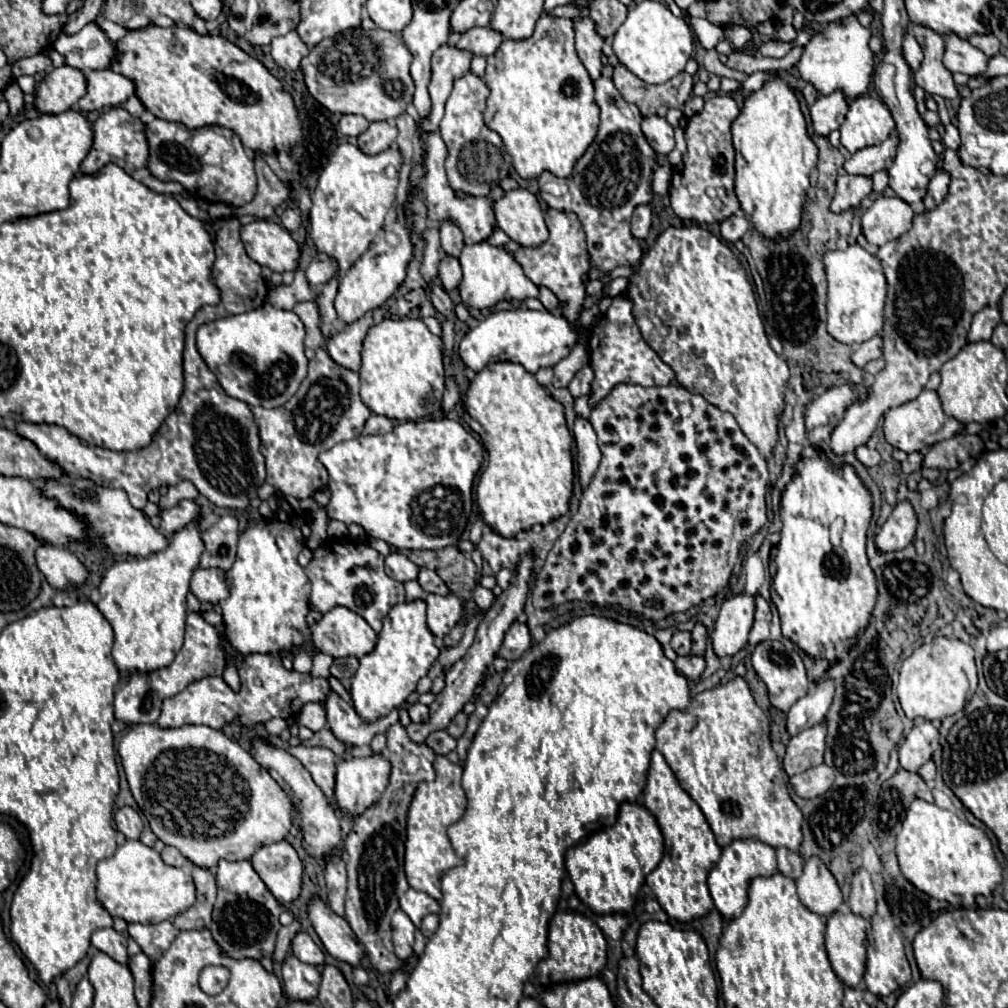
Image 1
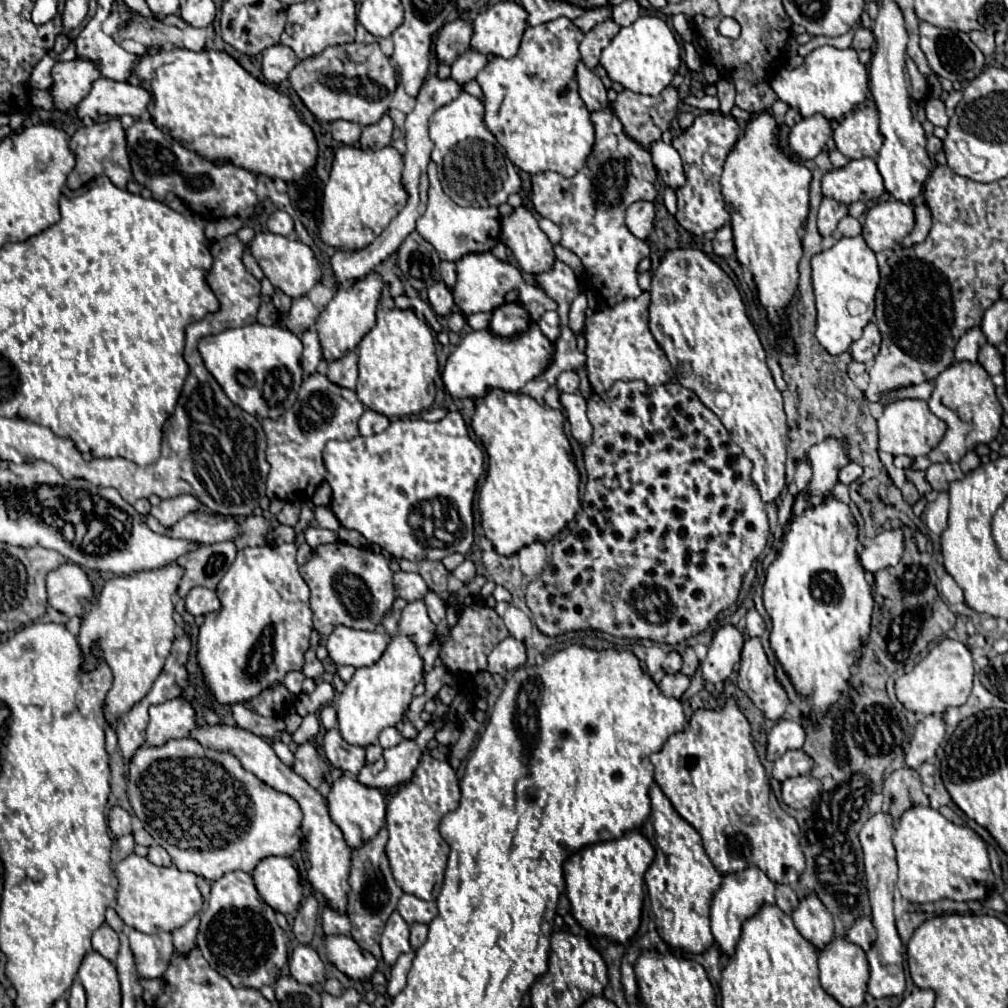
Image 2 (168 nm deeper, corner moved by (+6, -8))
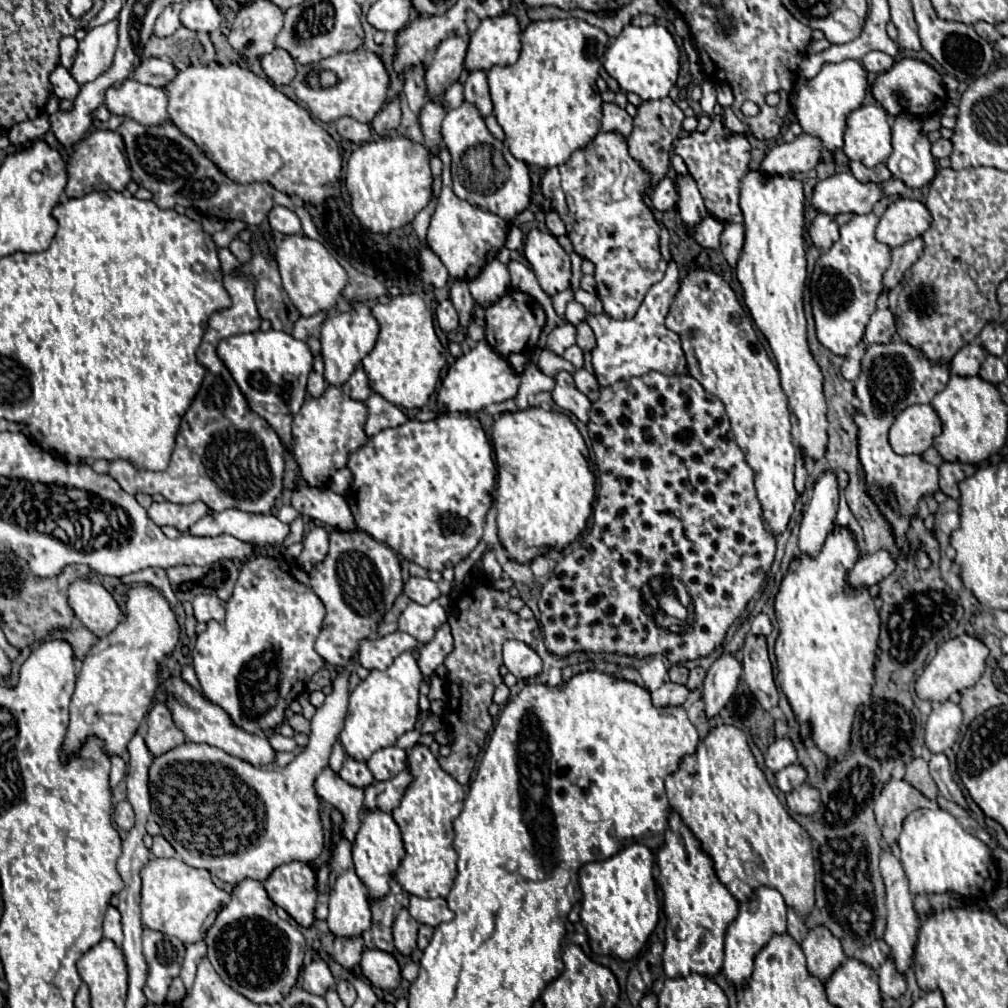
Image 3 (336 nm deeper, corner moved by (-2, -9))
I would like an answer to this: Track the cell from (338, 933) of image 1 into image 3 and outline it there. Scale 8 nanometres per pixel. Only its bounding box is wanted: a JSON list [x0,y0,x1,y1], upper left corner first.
[361,950,401,990]

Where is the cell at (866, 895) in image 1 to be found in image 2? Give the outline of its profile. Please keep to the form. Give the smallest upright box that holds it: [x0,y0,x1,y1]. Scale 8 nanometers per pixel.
[847,915,875,951]

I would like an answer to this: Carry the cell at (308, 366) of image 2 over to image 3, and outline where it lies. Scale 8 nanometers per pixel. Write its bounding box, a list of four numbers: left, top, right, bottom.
[307,356,327,398]

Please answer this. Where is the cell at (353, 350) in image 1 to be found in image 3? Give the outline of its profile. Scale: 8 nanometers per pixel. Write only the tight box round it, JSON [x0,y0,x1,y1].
[341,366,371,402]

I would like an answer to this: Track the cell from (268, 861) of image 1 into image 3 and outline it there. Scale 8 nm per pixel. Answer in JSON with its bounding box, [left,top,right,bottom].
[263,862,317,926]

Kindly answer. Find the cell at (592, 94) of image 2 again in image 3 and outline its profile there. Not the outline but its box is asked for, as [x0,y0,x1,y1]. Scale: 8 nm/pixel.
[601,104,633,138]

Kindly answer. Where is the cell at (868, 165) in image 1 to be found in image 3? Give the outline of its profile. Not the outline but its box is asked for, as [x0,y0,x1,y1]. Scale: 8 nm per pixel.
[811,172,909,214]

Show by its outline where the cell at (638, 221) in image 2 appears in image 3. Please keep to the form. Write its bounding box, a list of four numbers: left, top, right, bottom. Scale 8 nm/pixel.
[651,178,679,212]

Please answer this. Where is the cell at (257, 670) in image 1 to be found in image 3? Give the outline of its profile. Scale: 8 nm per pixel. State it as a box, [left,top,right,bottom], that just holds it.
[145,702,185,756]

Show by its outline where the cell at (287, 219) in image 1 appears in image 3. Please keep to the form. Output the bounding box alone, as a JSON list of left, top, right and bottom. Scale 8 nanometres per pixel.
[269,206,301,234]

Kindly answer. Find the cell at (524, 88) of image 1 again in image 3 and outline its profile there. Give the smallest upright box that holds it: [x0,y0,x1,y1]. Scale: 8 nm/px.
[487,18,609,168]

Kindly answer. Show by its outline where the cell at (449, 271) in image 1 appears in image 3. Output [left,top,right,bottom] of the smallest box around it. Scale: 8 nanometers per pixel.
[435,300,459,332]

